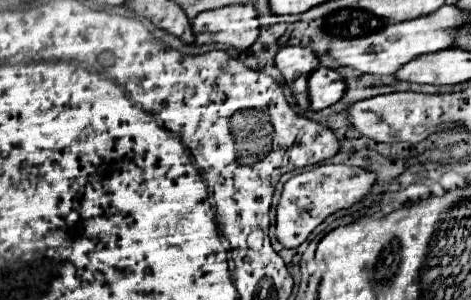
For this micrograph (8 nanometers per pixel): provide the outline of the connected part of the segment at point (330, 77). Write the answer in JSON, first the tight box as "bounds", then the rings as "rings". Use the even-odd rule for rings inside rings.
{"bounds":[307,66,347,110],"rings":[[[319,66],[317,70],[313,70],[313,74],[309,74],[307,86],[309,86],[311,110],[323,110],[335,104],[347,88],[341,74],[325,66]]]}

